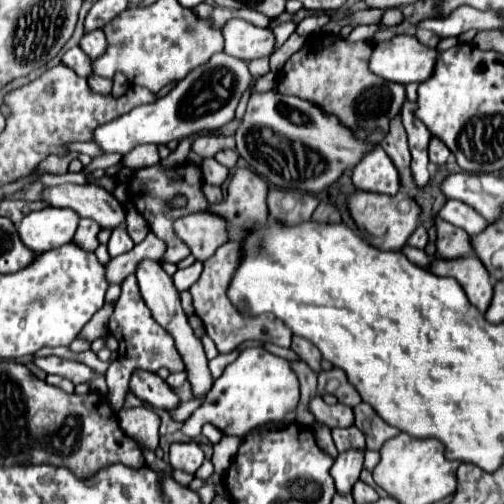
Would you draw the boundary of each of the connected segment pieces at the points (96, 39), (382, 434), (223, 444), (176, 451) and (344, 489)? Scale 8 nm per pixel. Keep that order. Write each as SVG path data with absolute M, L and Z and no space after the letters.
M97 29L97 31L91 31L91 33L85 33L79 47L91 57L101 57L105 51L107 51L107 39L103 37L103 31Z
M359 403L353 407L355 413L355 427L365 435L367 449L379 451L383 443L399 433L399 429L387 425L367 403Z
M223 435L221 440L213 446L211 461L214 466L214 472L223 476L231 466L231 461L235 460L242 438Z
M189 441L189 443L171 443L169 461L171 461L173 469L181 469L181 471L187 471L187 473L193 475L203 463L203 453L201 453L201 447L193 441Z
M345 451L337 457L337 461L331 467L331 477L335 481L339 495L351 493L355 481L359 479L361 469L363 469L363 453L361 451Z

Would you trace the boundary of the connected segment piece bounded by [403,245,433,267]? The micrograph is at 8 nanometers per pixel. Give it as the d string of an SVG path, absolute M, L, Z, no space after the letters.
M405 245L403 253L405 253L413 263L417 263L417 265L421 265L421 267L429 267L429 261L433 261L433 257L429 257L425 251L415 249L415 247L409 247L409 245Z

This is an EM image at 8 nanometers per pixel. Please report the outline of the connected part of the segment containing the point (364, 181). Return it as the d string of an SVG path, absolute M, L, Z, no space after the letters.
M381 147L365 155L365 159L353 169L353 185L361 191L385 195L395 195L401 189L399 173Z

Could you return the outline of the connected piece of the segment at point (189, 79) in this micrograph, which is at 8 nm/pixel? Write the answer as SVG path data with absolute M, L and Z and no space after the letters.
M219 51L207 63L187 73L187 77L181 79L165 97L149 105L139 105L119 119L95 129L95 143L99 143L105 153L127 155L133 147L143 143L161 145L169 143L171 139L185 139L203 129L217 129L235 117L237 103L249 85L251 73L247 63L239 57L229 57L225 51Z

